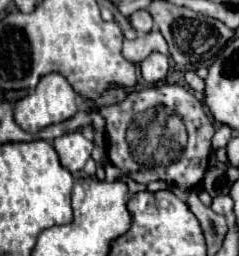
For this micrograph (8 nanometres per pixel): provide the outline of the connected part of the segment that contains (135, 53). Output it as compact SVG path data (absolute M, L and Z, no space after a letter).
M151 30L149 34L141 34L135 40L123 42L123 58L127 58L131 64L139 64L151 52L167 54L167 42L159 30Z

